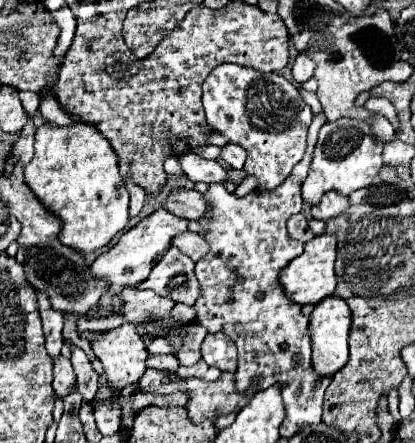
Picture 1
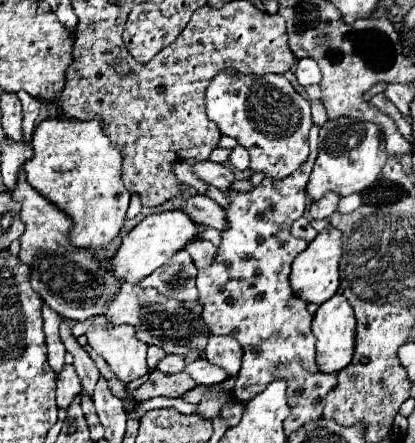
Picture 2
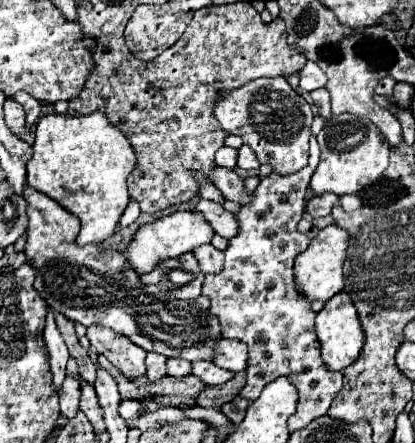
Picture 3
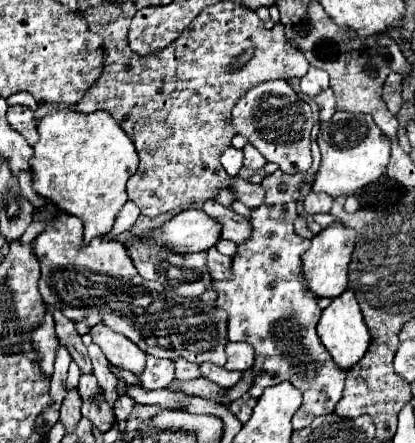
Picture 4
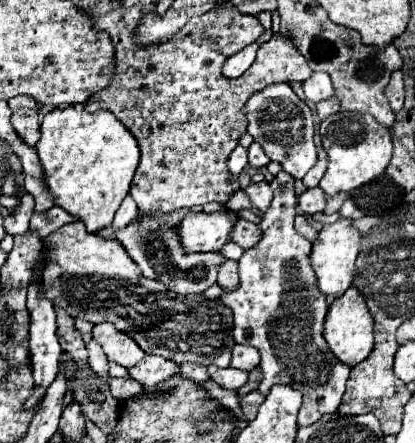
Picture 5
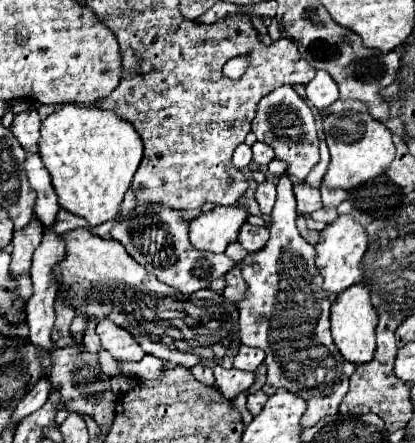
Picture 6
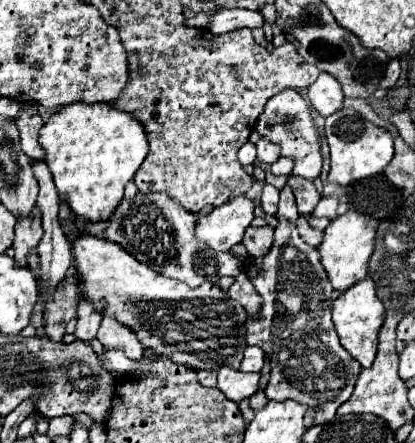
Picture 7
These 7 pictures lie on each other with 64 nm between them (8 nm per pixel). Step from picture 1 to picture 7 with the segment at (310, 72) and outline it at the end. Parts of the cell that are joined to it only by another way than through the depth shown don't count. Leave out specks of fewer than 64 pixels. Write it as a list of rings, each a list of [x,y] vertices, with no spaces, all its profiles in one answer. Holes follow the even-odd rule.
[[[320,72],[316,82],[308,86],[308,100],[322,116],[330,116],[332,112],[338,112],[344,100],[340,82],[334,76]]]

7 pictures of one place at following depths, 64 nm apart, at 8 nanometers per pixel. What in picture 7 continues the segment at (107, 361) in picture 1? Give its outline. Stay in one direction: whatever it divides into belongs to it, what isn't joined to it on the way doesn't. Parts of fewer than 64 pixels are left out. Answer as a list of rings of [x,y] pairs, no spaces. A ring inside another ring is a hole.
[[[102,318],[102,324],[98,328],[98,336],[102,346],[112,348],[112,350],[122,350],[130,360],[140,360],[144,356],[142,344],[136,340],[134,332],[130,328],[124,328],[116,324],[112,318]]]

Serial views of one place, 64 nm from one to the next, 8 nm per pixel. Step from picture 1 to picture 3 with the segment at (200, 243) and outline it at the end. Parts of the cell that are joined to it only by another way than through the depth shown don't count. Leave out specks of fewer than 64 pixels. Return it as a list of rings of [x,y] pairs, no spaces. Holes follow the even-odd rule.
[[[202,244],[200,248],[192,250],[192,254],[198,260],[198,268],[206,274],[206,272],[218,272],[220,264],[224,264],[222,252],[216,250],[212,244]]]

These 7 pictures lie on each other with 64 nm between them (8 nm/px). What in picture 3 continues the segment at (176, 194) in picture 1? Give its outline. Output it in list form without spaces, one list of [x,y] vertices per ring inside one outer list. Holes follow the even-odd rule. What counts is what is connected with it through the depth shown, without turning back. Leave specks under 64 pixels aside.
[[[198,200],[194,210],[200,212],[206,218],[206,222],[212,226],[212,230],[218,232],[220,236],[224,238],[236,236],[236,218],[230,212],[226,212],[222,204],[212,200]]]

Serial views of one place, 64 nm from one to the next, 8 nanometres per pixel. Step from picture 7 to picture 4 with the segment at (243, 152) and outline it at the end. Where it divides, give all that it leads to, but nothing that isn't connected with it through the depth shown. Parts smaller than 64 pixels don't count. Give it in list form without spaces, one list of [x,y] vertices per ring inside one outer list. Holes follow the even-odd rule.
[[[226,148],[222,154],[220,154],[220,162],[222,162],[222,168],[230,174],[230,176],[236,176],[238,170],[242,168],[242,150],[236,150],[236,148]]]

